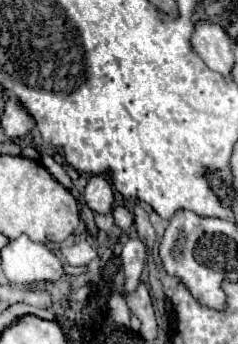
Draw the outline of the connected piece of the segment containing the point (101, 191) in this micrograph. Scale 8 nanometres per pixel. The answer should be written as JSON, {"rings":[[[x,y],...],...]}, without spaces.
{"rings":[[[92,175],[84,189],[84,201],[96,213],[110,213],[114,203],[114,193],[110,183],[100,175]]]}

